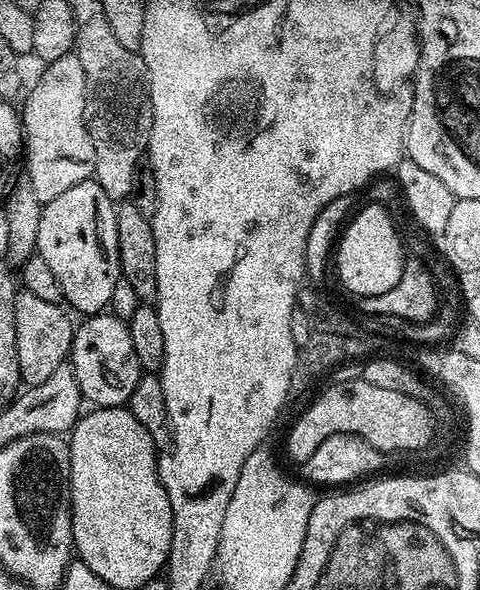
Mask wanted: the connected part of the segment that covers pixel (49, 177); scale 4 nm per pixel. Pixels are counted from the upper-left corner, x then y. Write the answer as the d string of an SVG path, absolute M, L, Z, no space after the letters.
M72 53L59 57L57 61L46 64L42 68L35 88L26 92L22 100L21 118L23 121L23 137L25 140L25 177L33 185L33 193L37 193L42 204L53 201L53 197L61 197L65 189L73 189L73 185L81 185L95 174L95 158L93 157L93 141L85 129L85 69L81 69L78 54Z

